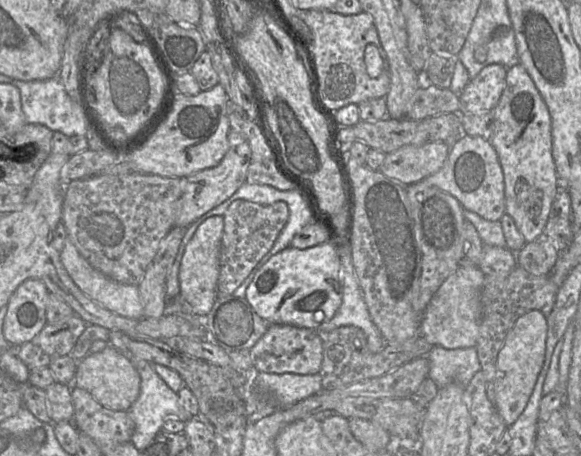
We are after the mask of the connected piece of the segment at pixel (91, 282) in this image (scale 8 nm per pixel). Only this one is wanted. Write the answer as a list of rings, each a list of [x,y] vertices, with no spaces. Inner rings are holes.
[[[66,237],[61,250],[61,261],[74,283],[88,297],[120,316],[130,319],[144,317],[144,307],[138,287],[117,282],[102,274],[80,254],[68,237]]]

